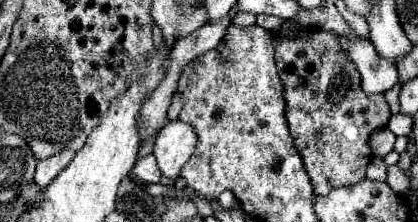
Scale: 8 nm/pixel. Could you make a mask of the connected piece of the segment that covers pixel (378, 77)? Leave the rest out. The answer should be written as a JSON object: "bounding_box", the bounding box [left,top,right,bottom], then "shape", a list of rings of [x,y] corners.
{"bounding_box":[337,34,399,94],"shape":[[[337,34],[337,40],[339,46],[349,52],[351,62],[357,66],[361,74],[361,90],[365,90],[365,94],[383,94],[399,82],[395,64],[389,64],[385,58],[381,58],[375,52],[371,40],[347,38],[341,34]]]}

